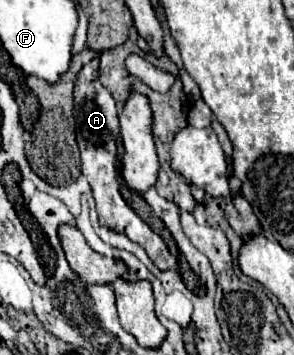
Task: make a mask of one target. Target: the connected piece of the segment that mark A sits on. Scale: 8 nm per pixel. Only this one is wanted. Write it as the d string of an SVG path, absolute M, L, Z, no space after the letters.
M94 58L78 74L78 80L74 86L74 118L76 118L76 142L80 146L80 156L82 156L80 168L92 186L100 224L118 234L128 236L136 244L140 244L146 250L148 258L160 270L170 270L170 268L176 270L178 268L176 258L168 252L162 238L158 234L154 234L150 230L150 226L138 218L138 214L124 202L124 198L120 194L118 172L116 172L116 140L114 140L114 138L118 138L118 132L120 132L118 108L116 108L116 102L110 96L110 92L96 80L98 80L98 58Z

